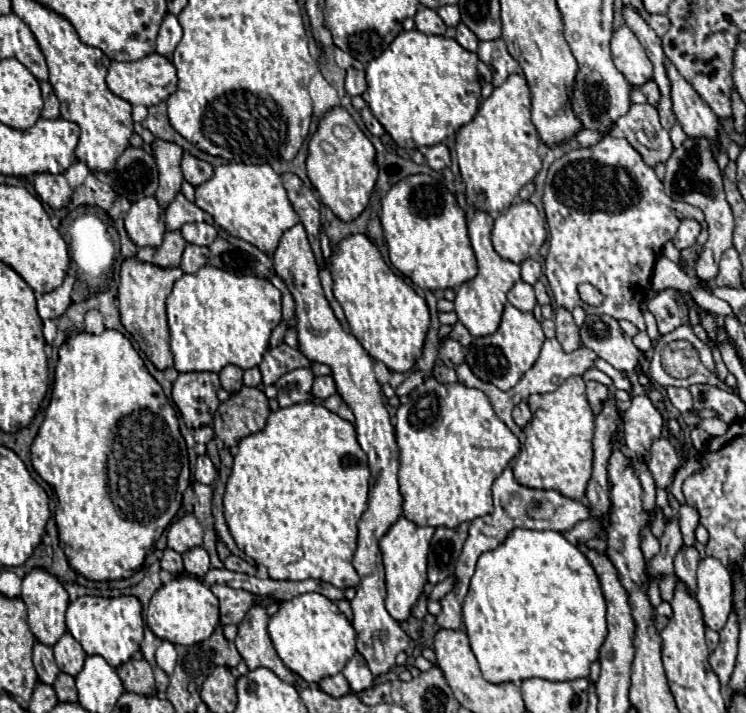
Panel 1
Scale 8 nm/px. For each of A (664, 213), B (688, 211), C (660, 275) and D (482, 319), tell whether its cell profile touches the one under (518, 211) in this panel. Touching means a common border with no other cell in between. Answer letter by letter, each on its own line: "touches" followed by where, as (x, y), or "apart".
A: touches (547, 229)
B: apart
C: apart
D: touches (495, 249)

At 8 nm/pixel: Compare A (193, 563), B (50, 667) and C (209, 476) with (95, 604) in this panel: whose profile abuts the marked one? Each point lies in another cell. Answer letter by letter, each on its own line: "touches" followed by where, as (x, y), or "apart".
A: apart
B: apart
C: apart

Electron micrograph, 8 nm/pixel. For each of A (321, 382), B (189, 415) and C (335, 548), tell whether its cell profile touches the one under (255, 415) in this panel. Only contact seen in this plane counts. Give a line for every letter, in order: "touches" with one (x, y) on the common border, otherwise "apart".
A: apart
B: touches (214, 413)
C: touches (255, 432)

